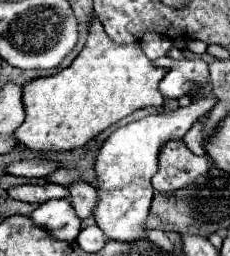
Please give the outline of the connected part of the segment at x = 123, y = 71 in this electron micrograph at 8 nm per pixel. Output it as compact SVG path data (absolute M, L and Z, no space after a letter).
M91 21L89 39L87 39L83 51L75 57L75 61L67 69L61 69L59 73L49 75L49 77L31 79L23 85L25 121L17 129L17 141L35 153L67 151L67 149L85 147L89 139L97 137L101 131L115 125L117 121L131 115L133 111L147 107L147 105L161 107L163 95L159 91L159 81L163 79L165 73L167 73L165 69L157 69L151 65L151 59L141 51L139 43L117 45L115 41L111 41L107 37L107 33L103 31L103 25L99 21Z

